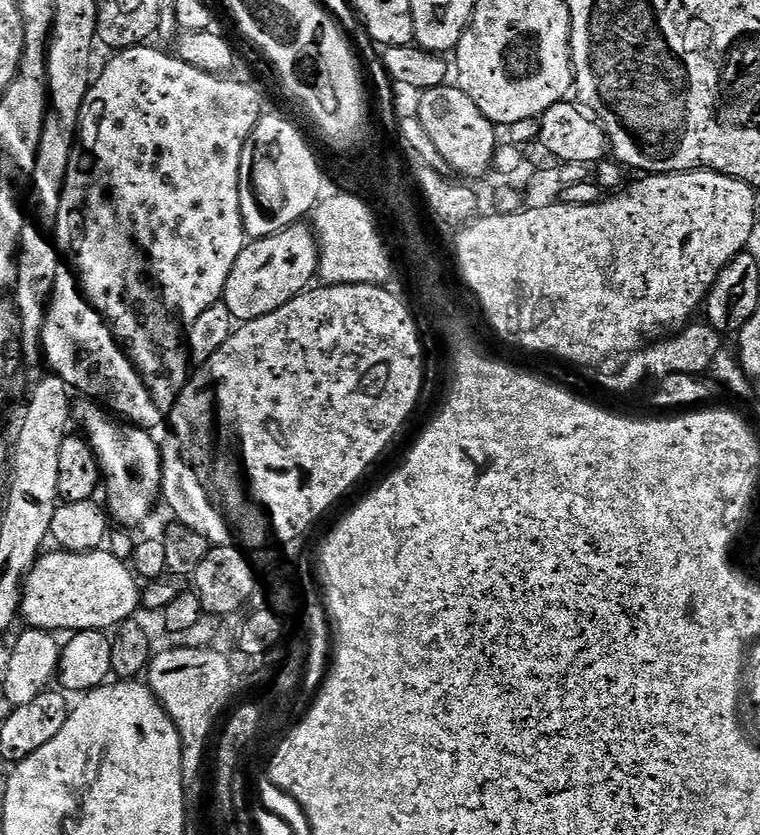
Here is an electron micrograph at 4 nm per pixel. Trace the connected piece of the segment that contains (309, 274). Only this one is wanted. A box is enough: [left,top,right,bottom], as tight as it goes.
[222,222,320,322]

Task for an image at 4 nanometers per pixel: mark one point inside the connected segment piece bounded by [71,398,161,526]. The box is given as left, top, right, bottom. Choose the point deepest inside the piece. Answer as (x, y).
(129, 457)

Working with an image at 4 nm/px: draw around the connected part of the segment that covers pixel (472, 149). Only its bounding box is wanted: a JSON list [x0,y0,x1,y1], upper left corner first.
[418,86,498,176]

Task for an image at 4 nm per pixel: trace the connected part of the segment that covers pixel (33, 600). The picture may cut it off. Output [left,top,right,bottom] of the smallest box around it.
[19,550,142,634]

